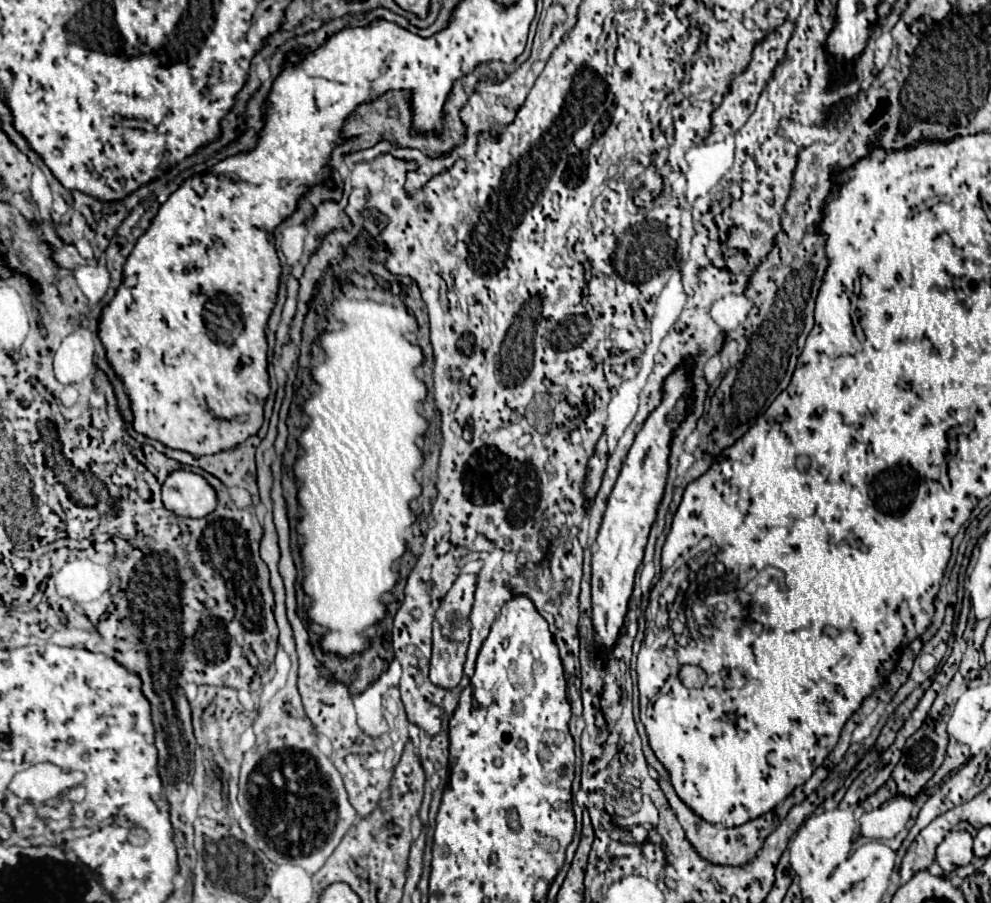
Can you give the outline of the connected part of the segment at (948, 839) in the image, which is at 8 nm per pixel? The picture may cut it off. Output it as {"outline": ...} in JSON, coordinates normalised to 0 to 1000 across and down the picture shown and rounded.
{"outline":[[[959,920],[945,940],[945,953],[953,967],[961,967],[963,962],[977,958],[981,951],[981,927],[977,920]]]}

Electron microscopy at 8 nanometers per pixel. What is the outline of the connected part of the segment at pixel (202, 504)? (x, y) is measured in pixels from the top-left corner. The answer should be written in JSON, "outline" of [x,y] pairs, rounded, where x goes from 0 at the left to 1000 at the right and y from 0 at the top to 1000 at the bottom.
{"outline":[[[188,519],[174,522],[163,535],[163,557],[184,573],[208,573],[218,564],[218,544],[204,528]]]}

